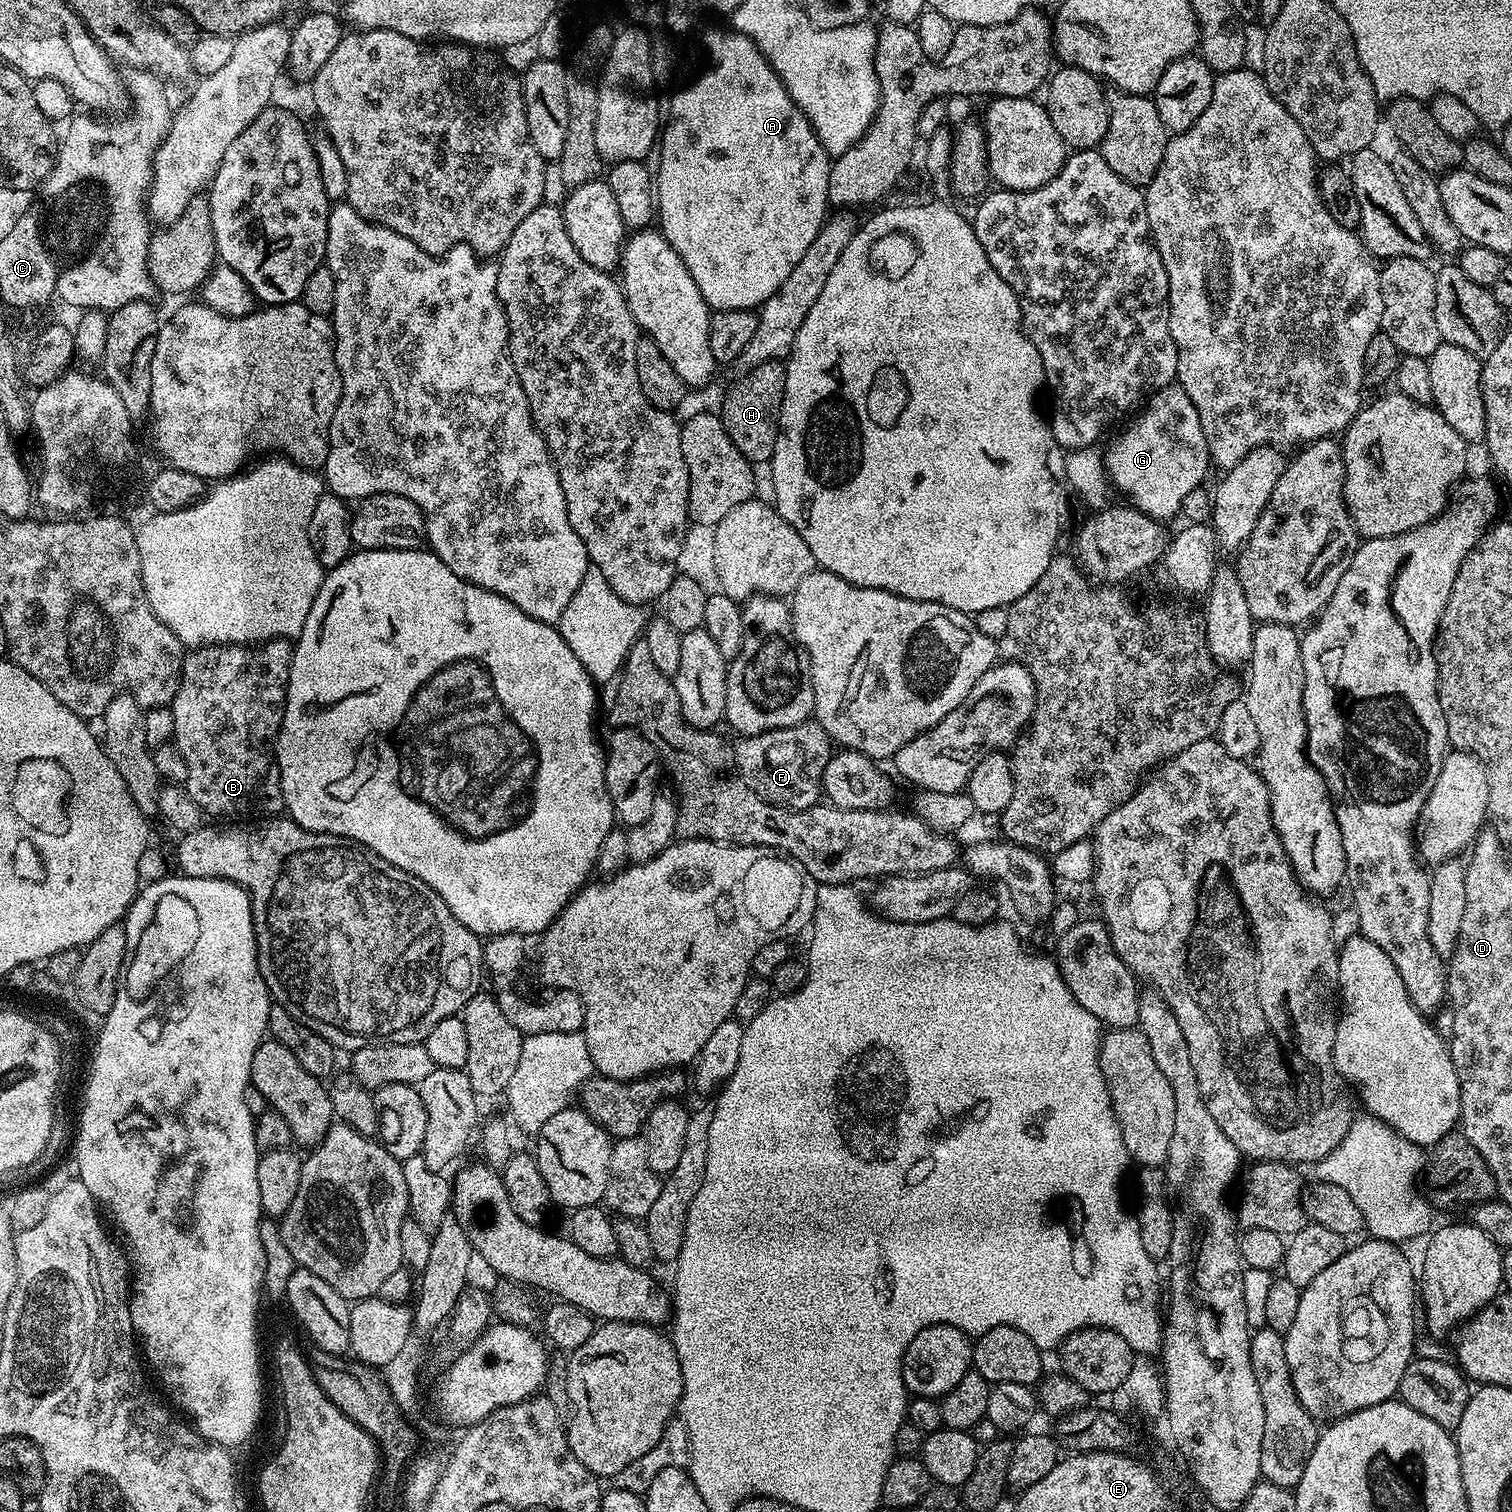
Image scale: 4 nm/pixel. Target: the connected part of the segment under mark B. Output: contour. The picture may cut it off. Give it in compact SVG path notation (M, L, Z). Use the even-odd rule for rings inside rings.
M291 639L265 640L259 646L213 644L191 649L179 665L176 692L172 696L174 718L172 740L186 758L186 782L182 788L201 813L232 818L272 818L284 808L280 769L274 759L274 745L284 716L288 675L292 665Z

